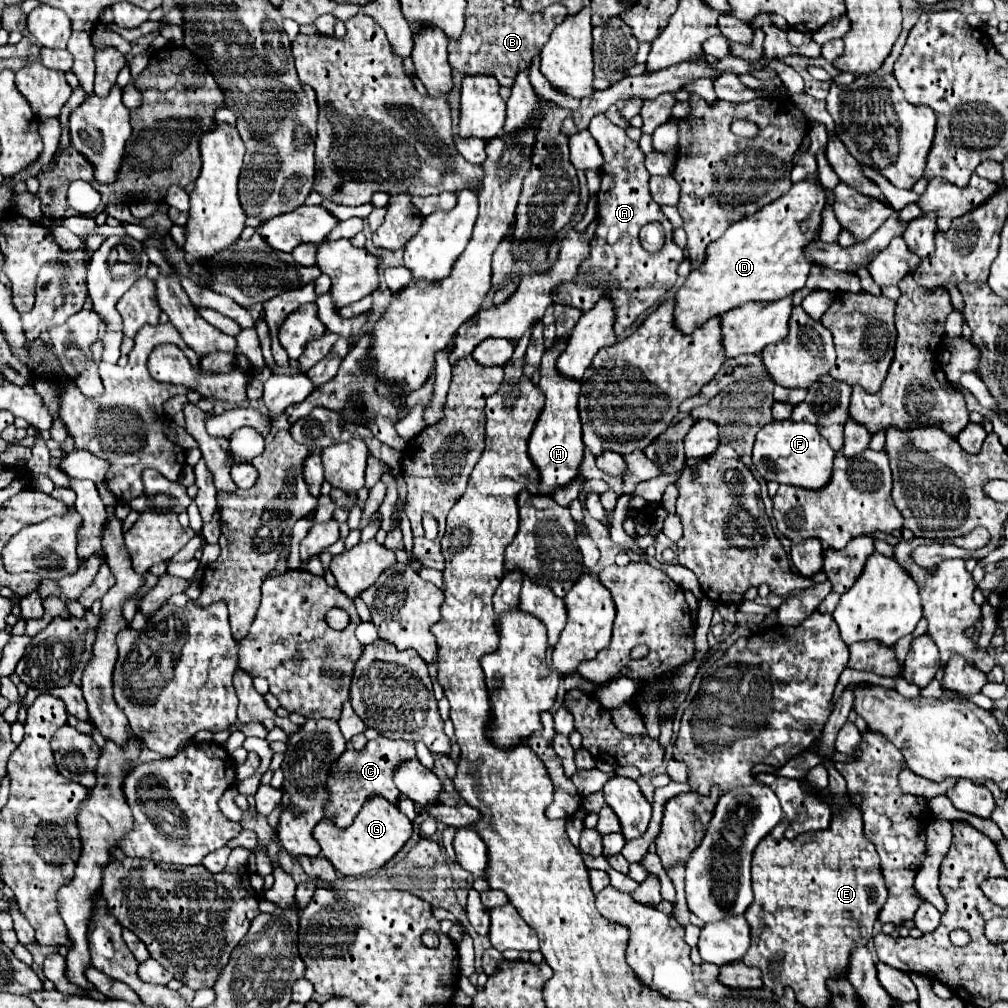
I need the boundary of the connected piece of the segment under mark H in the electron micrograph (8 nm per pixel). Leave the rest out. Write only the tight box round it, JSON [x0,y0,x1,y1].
[529,337,585,495]

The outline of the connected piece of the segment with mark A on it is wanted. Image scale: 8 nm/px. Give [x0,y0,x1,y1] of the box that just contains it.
[555,113,683,335]

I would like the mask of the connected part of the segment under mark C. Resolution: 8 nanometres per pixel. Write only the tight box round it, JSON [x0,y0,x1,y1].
[325,737,415,827]

